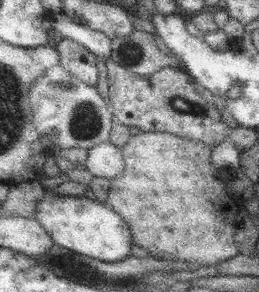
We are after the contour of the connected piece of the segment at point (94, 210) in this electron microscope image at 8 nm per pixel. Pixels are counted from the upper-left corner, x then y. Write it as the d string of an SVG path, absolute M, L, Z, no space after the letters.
M47 193L39 203L38 221L55 241L56 245L71 249L100 261L122 261L130 256L133 236L122 217L112 206L88 197L72 197Z

